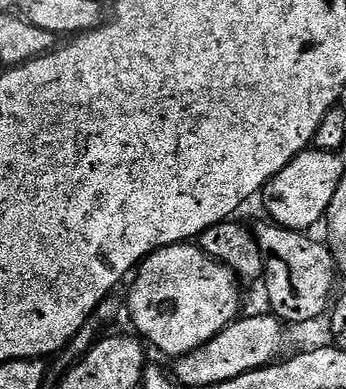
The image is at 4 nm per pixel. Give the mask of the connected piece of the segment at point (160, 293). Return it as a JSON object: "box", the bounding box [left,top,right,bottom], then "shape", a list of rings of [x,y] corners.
{"box":[126,243,241,358],"shape":[[[195,243],[159,248],[135,269],[135,276],[136,281],[128,292],[126,312],[132,315],[132,324],[137,328],[135,331],[149,345],[152,343],[158,351],[171,358],[198,350],[241,315],[241,281],[228,267],[219,264]]]}

